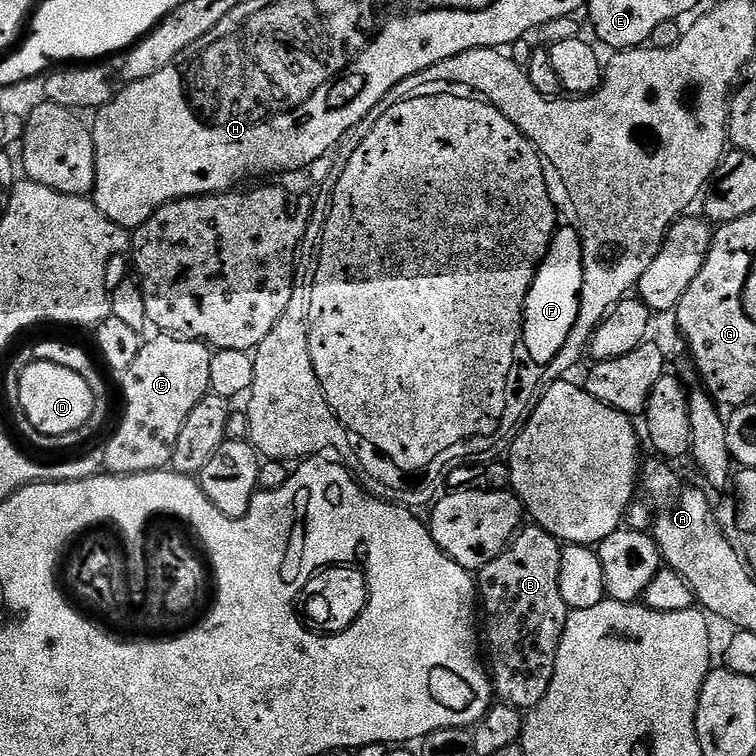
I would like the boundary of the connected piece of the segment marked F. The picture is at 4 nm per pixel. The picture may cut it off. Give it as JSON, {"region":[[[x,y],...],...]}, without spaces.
{"region":[[[561,225],[552,236],[547,253],[536,268],[534,282],[528,288],[524,303],[522,348],[527,352],[527,359],[541,365],[549,364],[562,350],[577,321],[582,288],[582,248],[579,229],[570,226]]]}

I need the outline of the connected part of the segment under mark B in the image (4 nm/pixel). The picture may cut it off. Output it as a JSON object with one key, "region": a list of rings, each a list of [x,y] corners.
{"region":[[[524,526],[508,541],[507,548],[478,573],[478,604],[482,609],[482,620],[484,616],[482,640],[484,636],[484,644],[488,647],[486,668],[490,673],[492,690],[499,703],[517,710],[536,708],[538,702],[546,698],[546,690],[550,690],[558,646],[570,611],[558,590],[561,551],[561,541],[554,539],[546,530]]]}

